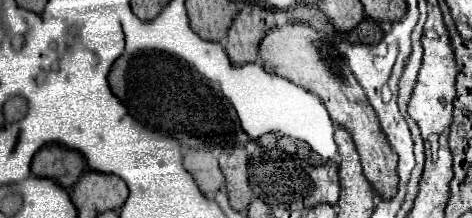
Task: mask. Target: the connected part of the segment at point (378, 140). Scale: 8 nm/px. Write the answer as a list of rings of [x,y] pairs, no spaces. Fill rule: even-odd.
[[[288,22],[280,28],[270,30],[262,44],[260,44],[260,56],[258,64],[278,76],[288,78],[290,82],[308,88],[312,94],[316,94],[322,104],[326,106],[330,118],[344,130],[348,130],[354,138],[354,144],[358,148],[358,154],[362,158],[362,170],[372,188],[378,192],[380,198],[388,200],[396,196],[398,190],[398,174],[396,164],[398,156],[390,148],[384,132],[378,126],[378,116],[372,106],[368,106],[368,98],[364,98],[364,90],[360,90],[360,84],[356,82],[354,74],[350,72],[346,60],[342,58],[336,40],[326,36],[324,32],[318,32],[306,24]]]

